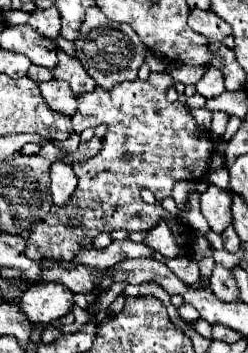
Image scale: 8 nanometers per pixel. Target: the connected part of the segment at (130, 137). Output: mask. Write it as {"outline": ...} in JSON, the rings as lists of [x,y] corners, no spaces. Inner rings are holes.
{"outline":[[[151,73],[147,81],[123,81],[121,85],[115,85],[111,91],[96,87],[94,91],[84,93],[77,98],[77,115],[71,119],[75,133],[81,133],[87,128],[95,128],[98,125],[107,125],[107,135],[105,135],[105,147],[101,153],[91,157],[83,163],[73,163],[73,171],[78,178],[77,191],[73,193],[69,205],[65,207],[53,207],[43,221],[37,223],[33,229],[31,237],[27,239],[27,257],[33,261],[43,261],[43,259],[55,259],[55,261],[73,261],[73,257],[81,249],[89,249],[91,241],[101,231],[115,231],[115,229],[125,229],[125,231],[149,231],[157,227],[161,221],[169,221],[169,227],[173,229],[179,245],[181,245],[181,255],[191,257],[189,241],[193,239],[191,229],[185,229],[179,221],[179,217],[167,213],[161,205],[165,197],[171,197],[175,181],[201,181],[209,175],[209,163],[213,155],[213,137],[211,131],[199,127],[195,119],[189,115],[189,109],[175,101],[167,101],[167,89],[173,85],[171,75],[167,73]],[[125,153],[131,153],[131,159],[123,159]],[[149,189],[155,195],[155,203],[147,205],[141,199],[141,191]],[[73,217],[79,217],[79,225],[73,223]]]}

